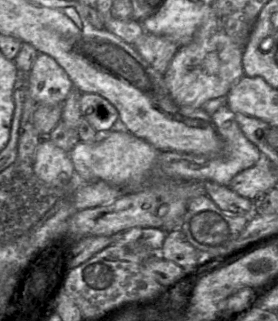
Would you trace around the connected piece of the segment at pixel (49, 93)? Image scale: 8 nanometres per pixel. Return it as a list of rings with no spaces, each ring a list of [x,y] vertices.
[[[45,53],[38,54],[26,79],[27,92],[36,105],[63,104],[74,87],[67,72],[53,57]]]

